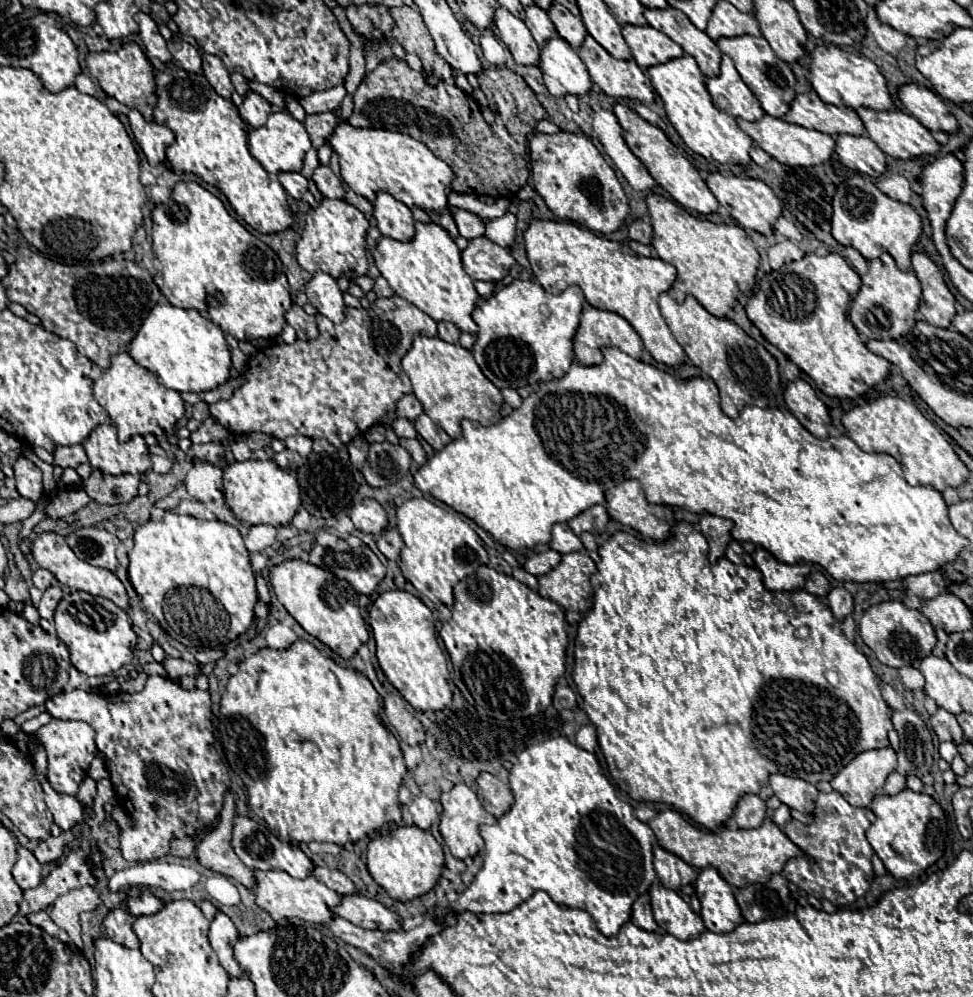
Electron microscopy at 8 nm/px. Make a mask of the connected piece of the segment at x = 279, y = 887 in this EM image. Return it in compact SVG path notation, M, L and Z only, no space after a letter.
M254 871L258 885L252 889L256 895L256 903L266 909L274 919L292 919L298 917L302 921L310 921L310 923L320 923L320 925L328 925L336 915L334 915L334 907L340 905L340 895L332 889L328 889L322 881L318 881L316 877L310 879L294 879L290 875L286 875L284 871Z

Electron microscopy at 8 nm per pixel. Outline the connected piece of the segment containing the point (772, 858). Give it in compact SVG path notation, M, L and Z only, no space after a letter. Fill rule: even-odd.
M666 809L666 811L660 811L648 825L654 831L658 843L666 851L682 857L686 863L698 869L704 869L708 865L716 867L720 875L734 887L748 887L752 883L768 883L774 873L782 873L786 861L802 855L802 849L794 845L786 837L786 833L776 823L772 823L772 819L766 819L756 829L722 827L716 833L716 831L708 831L694 825L692 821L684 819L684 815L674 809Z

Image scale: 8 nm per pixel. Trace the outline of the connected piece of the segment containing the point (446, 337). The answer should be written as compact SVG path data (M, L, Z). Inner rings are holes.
M440 321L438 323L438 337L442 341L448 341L448 343L458 343L458 337L460 337L460 329L452 323L446 323L446 321Z

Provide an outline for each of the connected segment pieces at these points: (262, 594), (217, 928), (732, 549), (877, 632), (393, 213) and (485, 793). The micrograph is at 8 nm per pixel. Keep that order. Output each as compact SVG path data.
M260 571L256 572L256 586L259 599L263 604L270 604L270 591L267 581L263 578Z
M218 911L218 915L214 917L214 921L210 923L208 939L210 939L212 949L216 951L222 967L232 977L244 977L246 973L240 969L240 965L234 961L234 955L232 955L232 945L238 941L238 931L236 931L234 923L230 921L230 917L226 917L224 913Z
M730 541L728 549L726 549L726 557L736 565L752 565L752 559L746 555L746 551L742 549L742 545L738 541Z
M882 601L878 605L872 605L864 611L858 629L862 641L876 653L878 661L886 667L918 667L920 661L932 655L932 649L936 647L936 635L930 621L920 611L908 609L902 601Z
M378 193L374 199L374 217L384 237L406 241L414 237L414 217L410 209L390 193Z
M480 773L476 793L478 793L478 799L484 805L484 809L488 813L492 813L496 819L502 817L514 803L510 787L490 773Z

